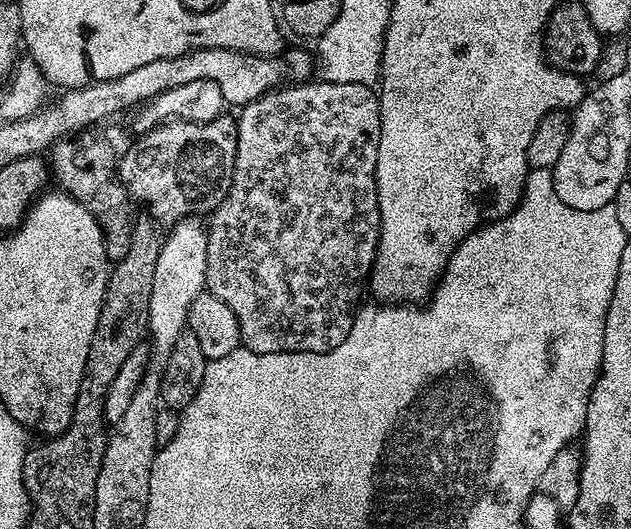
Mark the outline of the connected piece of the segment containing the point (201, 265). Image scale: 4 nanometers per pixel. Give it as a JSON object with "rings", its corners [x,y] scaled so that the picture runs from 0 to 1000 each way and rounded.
{"rings":[[[307,412],[288,414],[271,429],[269,446],[255,459],[247,514],[235,573],[235,654],[242,675],[260,681],[279,643],[298,622],[295,607],[304,575],[325,550],[328,514],[328,446],[325,425]]]}

